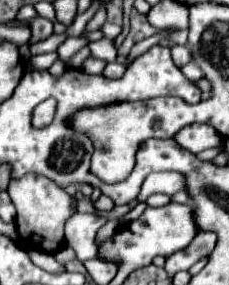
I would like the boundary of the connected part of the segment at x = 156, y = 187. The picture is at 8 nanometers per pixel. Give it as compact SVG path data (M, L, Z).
M152 173L146 177L137 201L145 202L146 197L152 193L166 193L172 197L176 191L182 189L184 189L184 177L180 173Z

